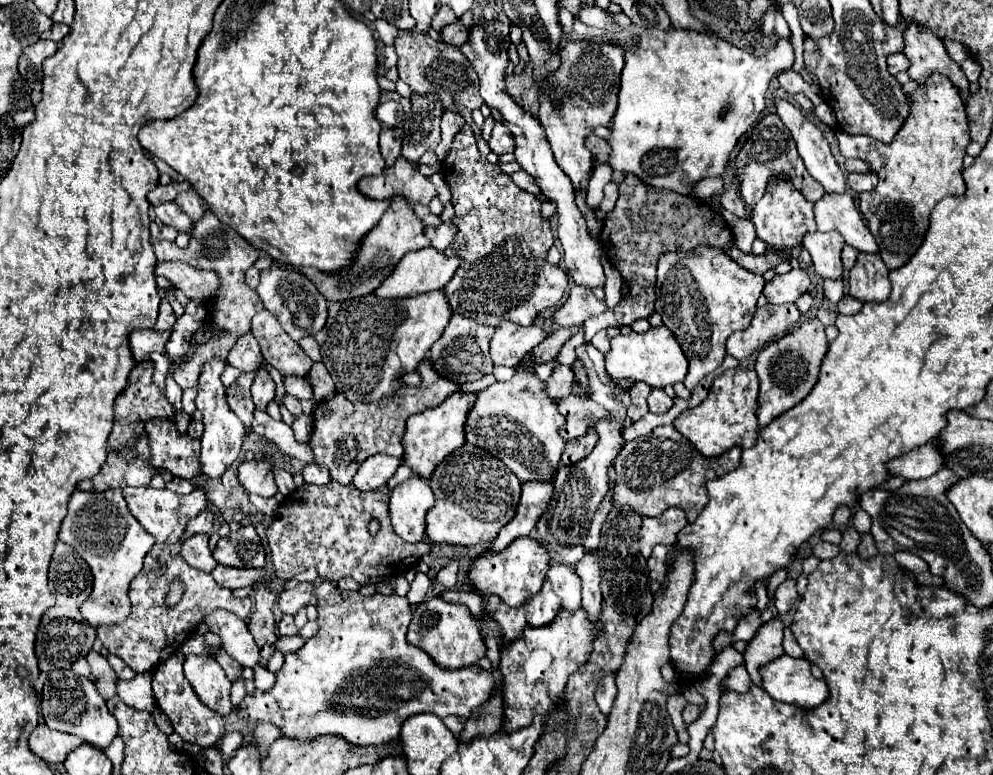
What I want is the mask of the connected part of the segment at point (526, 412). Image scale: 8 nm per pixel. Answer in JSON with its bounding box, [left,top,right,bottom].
[466,352,566,484]

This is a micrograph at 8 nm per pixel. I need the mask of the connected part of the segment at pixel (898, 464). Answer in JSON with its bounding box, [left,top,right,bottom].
[888,438,944,480]

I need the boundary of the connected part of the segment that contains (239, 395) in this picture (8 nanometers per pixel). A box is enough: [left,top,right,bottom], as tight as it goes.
[226,372,254,436]

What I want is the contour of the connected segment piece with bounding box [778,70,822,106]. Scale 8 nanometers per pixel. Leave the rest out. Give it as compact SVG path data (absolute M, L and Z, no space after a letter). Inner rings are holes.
M786 70L786 72L782 72L782 74L778 76L778 80L780 80L780 86L782 86L788 94L798 94L798 92L802 92L802 94L806 94L816 106L822 102L820 90L818 90L818 88L812 88L798 72Z

